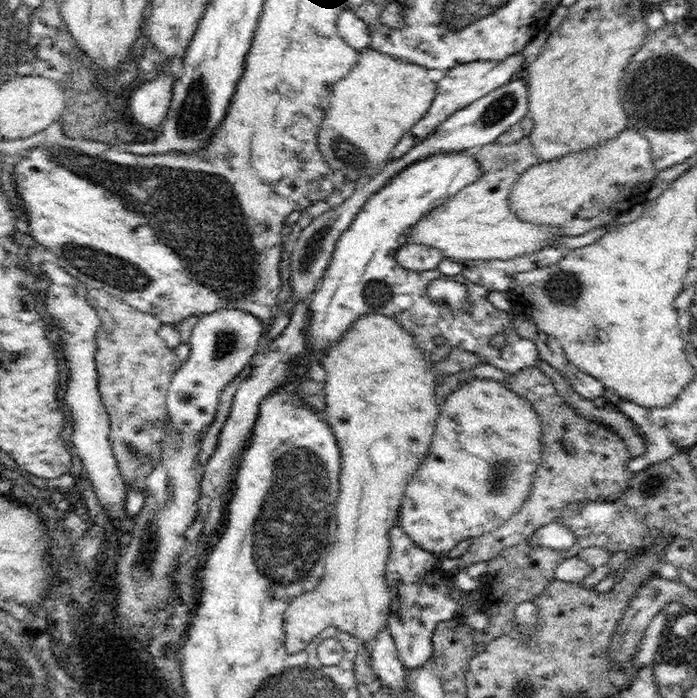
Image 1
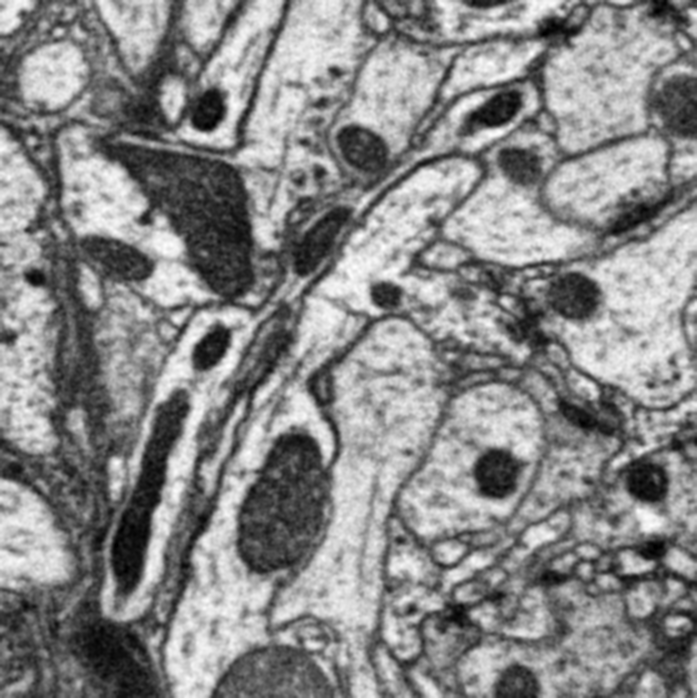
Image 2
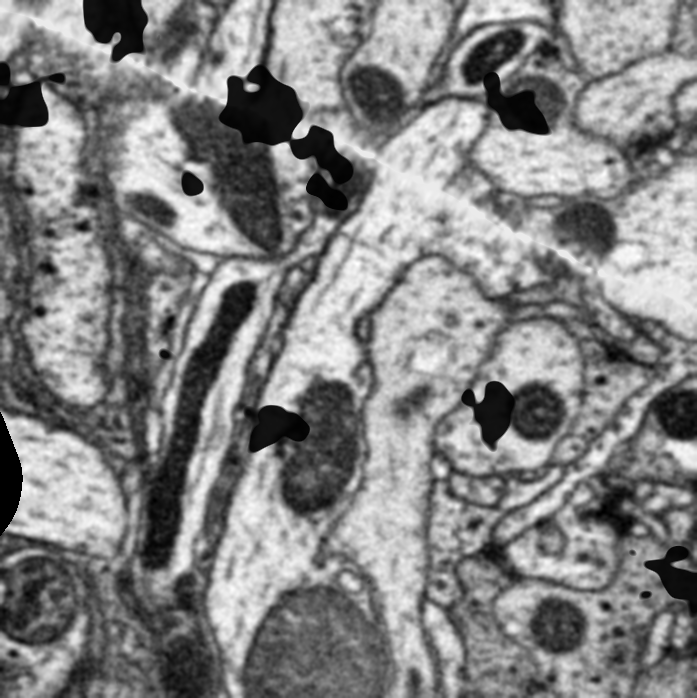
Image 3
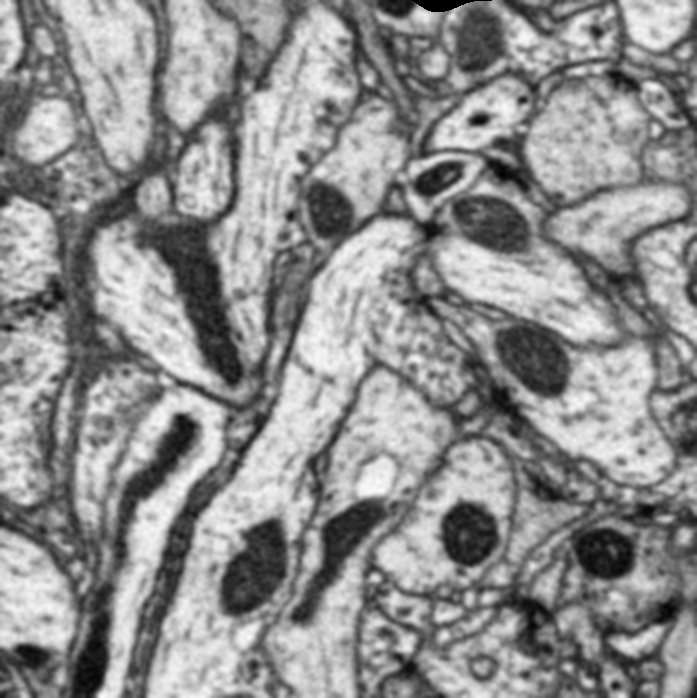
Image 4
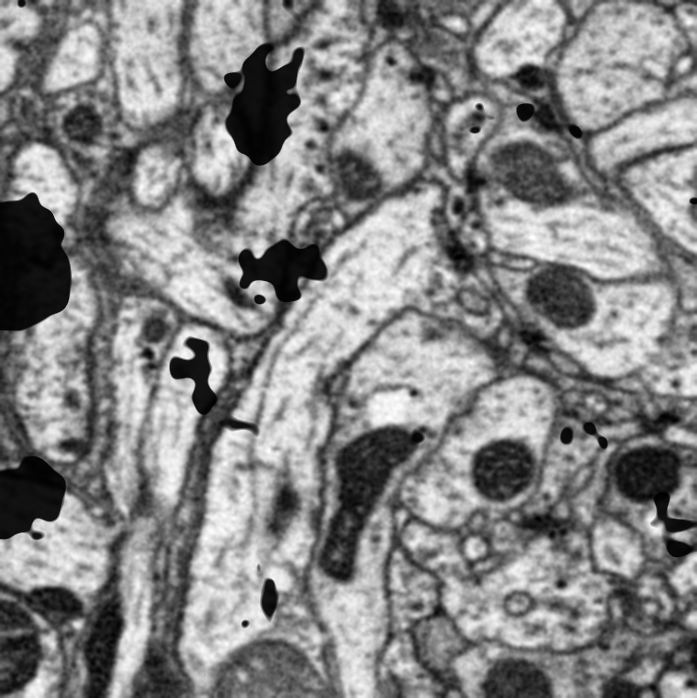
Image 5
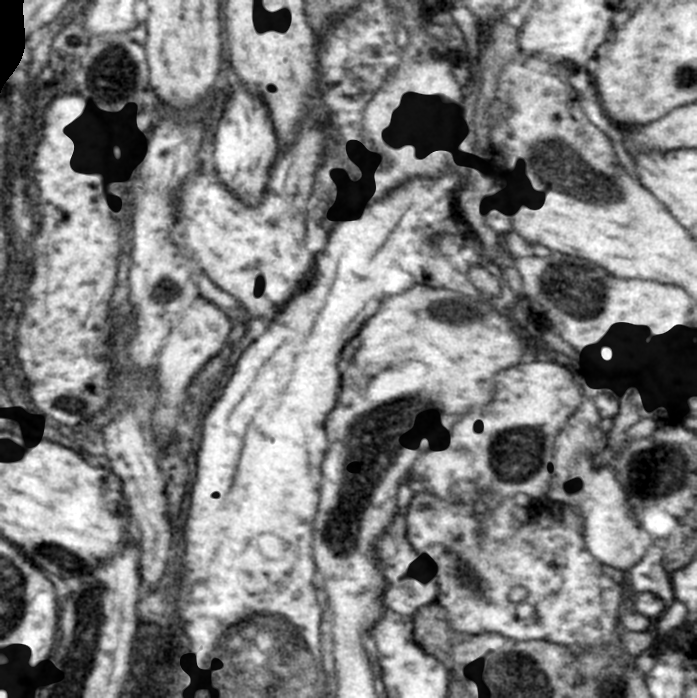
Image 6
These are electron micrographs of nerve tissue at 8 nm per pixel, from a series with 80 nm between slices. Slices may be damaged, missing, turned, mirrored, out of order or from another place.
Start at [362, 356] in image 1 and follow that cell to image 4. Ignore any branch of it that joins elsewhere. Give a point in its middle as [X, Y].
[386, 448]

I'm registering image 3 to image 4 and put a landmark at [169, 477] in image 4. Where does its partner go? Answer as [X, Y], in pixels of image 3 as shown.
[223, 356]

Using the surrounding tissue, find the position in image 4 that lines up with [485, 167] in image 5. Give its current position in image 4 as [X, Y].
[449, 213]

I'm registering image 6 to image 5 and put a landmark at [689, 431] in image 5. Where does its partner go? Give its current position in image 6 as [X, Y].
[694, 436]

